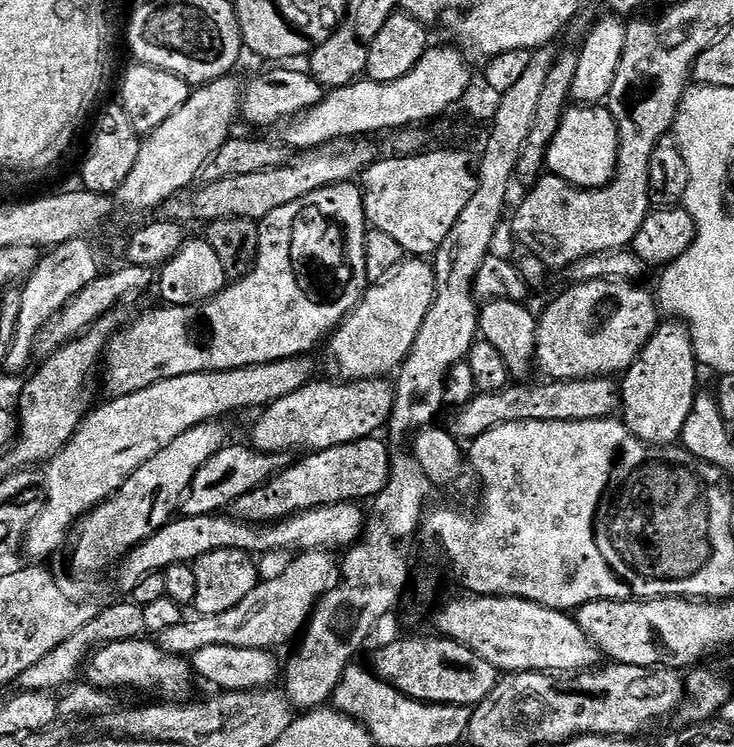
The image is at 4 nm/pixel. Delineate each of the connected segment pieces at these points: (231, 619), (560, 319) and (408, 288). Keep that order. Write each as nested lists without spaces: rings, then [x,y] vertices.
[[[304,550],[299,553],[287,567],[287,571],[278,578],[270,581],[261,579],[238,606],[233,606],[231,610],[226,610],[223,614],[210,614],[202,616],[199,614],[185,619],[184,623],[178,626],[170,626],[168,630],[158,633],[158,643],[162,650],[173,652],[176,656],[185,658],[191,657],[192,653],[197,652],[202,646],[242,646],[243,648],[266,648],[269,650],[279,649],[279,644],[284,644],[287,640],[295,641],[303,633],[308,617],[312,615],[312,610],[329,590],[340,581],[340,566],[338,556],[332,550]]]
[[[601,278],[599,280],[585,280],[583,282],[576,282],[573,288],[568,288],[548,309],[543,313],[542,311],[538,316],[538,323],[536,326],[536,362],[535,367],[540,368],[545,372],[547,379],[549,381],[555,382],[557,380],[586,380],[589,378],[612,378],[617,374],[623,374],[628,371],[628,367],[636,361],[638,354],[642,349],[647,346],[648,341],[651,340],[652,336],[655,334],[657,328],[660,327],[662,323],[662,317],[660,317],[660,312],[662,313],[661,305],[658,303],[657,297],[652,296],[644,288],[639,288],[636,282],[633,282],[628,278]]]
[[[408,258],[388,277],[373,283],[360,299],[356,309],[340,323],[327,341],[326,349],[332,355],[336,368],[344,380],[368,380],[384,378],[395,373],[400,365],[408,359],[414,346],[414,338],[418,338],[418,330],[422,330],[422,322],[430,310],[436,297],[436,269],[427,259]]]

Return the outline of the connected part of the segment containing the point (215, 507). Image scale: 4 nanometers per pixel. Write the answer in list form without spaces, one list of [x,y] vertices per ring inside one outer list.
[[[229,443],[218,450],[194,474],[188,493],[184,495],[183,515],[201,516],[202,514],[220,514],[231,509],[242,494],[250,494],[250,490],[258,490],[271,480],[278,472],[283,472],[290,463],[289,457],[282,452],[263,452],[251,443]]]

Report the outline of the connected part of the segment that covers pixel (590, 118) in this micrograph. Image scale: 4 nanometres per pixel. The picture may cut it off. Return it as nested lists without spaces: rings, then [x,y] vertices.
[[[572,106],[565,112],[548,147],[546,168],[575,188],[601,188],[614,178],[618,166],[618,126],[607,106]]]

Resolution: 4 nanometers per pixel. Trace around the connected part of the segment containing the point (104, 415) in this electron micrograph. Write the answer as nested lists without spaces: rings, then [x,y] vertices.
[[[311,355],[295,356],[289,360],[279,360],[269,364],[255,364],[234,370],[221,372],[199,372],[198,374],[182,374],[178,378],[166,378],[154,382],[128,396],[118,396],[109,399],[109,404],[93,407],[84,417],[79,430],[72,436],[72,440],[61,452],[56,453],[46,464],[48,478],[48,499],[44,501],[42,510],[32,520],[28,534],[24,537],[23,551],[32,556],[48,556],[56,551],[68,532],[68,527],[75,525],[81,516],[97,504],[116,495],[120,488],[127,483],[134,470],[142,466],[158,450],[170,446],[178,434],[186,434],[194,426],[207,420],[220,420],[239,408],[263,409],[278,398],[286,398],[286,394],[294,394],[302,386],[311,384],[317,375],[316,364]]]

